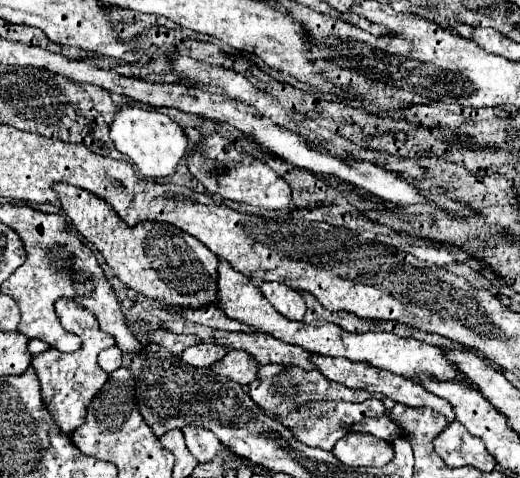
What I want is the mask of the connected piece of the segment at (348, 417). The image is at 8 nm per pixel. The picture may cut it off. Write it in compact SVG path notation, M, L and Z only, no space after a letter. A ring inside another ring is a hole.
M368 399L364 403L344 403L344 401L310 401L300 411L290 413L288 417L276 417L270 413L272 419L280 421L290 429L290 433L304 445L308 447L318 447L324 451L332 451L334 443L348 433L348 429L354 423L360 423L364 417L382 417L384 415L384 405L378 399ZM318 415L328 415L328 417L318 417Z

